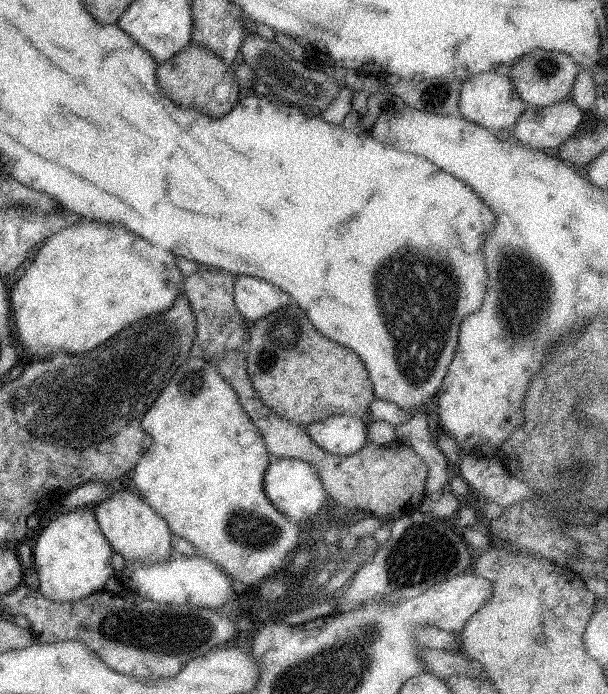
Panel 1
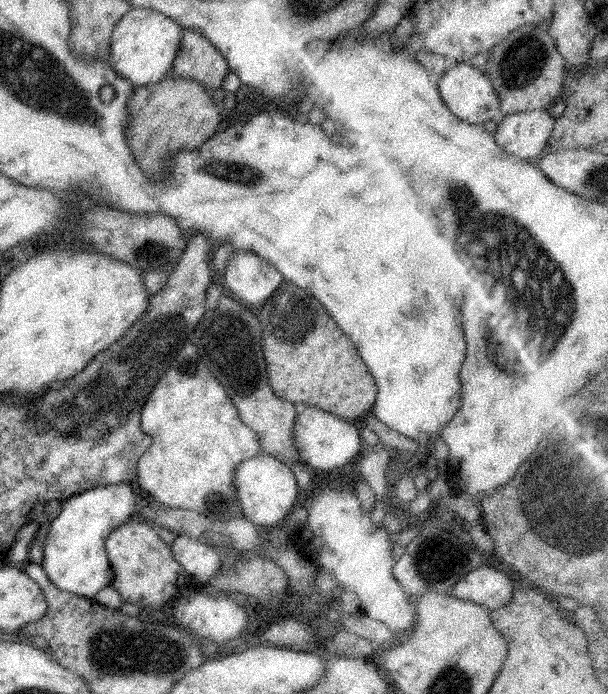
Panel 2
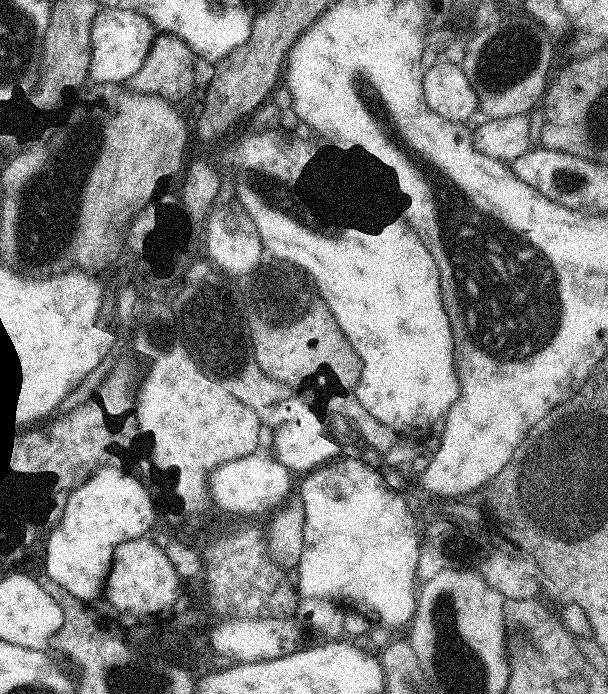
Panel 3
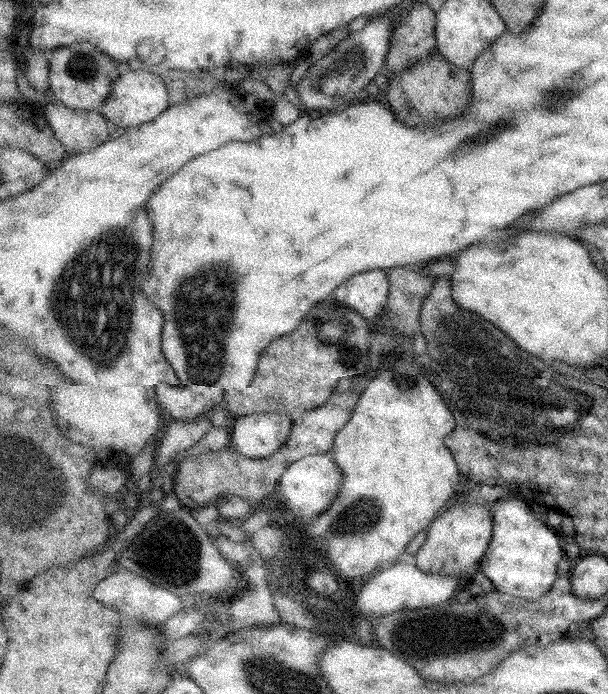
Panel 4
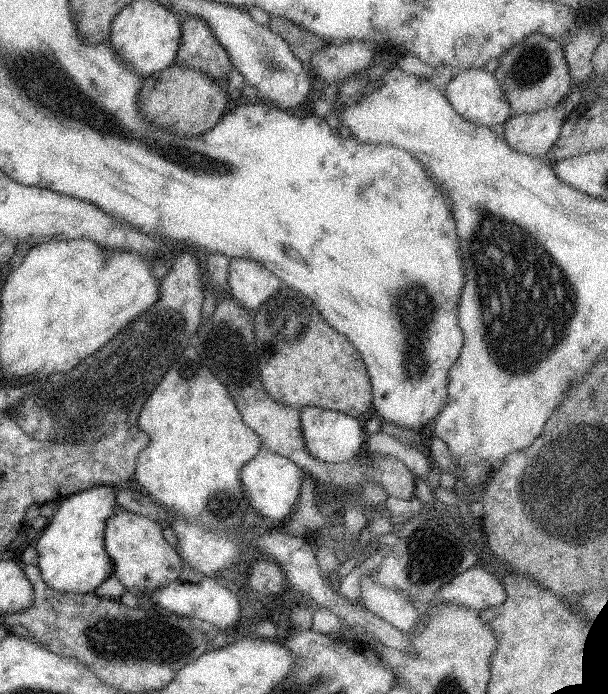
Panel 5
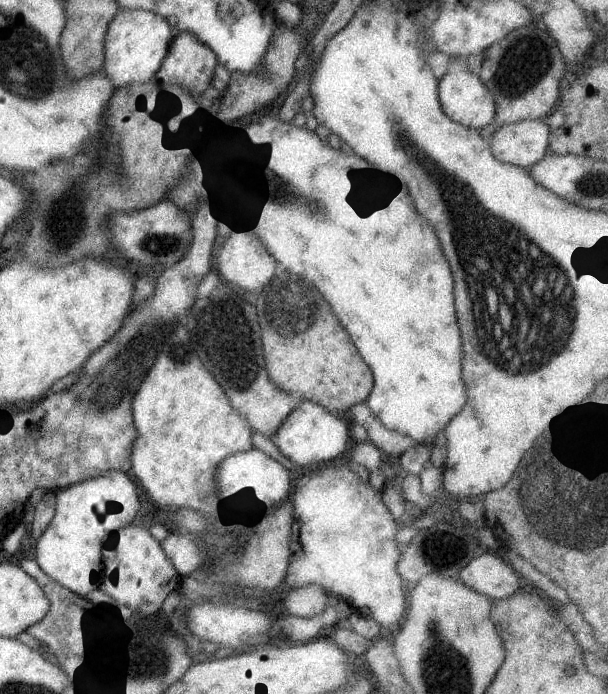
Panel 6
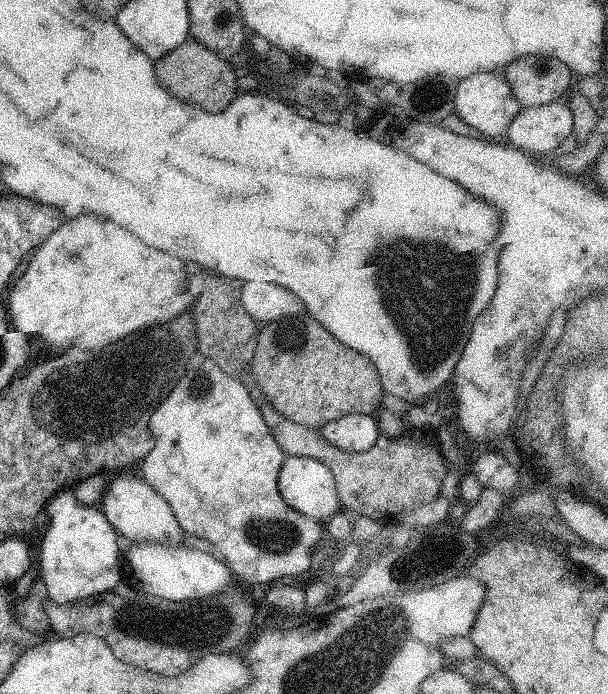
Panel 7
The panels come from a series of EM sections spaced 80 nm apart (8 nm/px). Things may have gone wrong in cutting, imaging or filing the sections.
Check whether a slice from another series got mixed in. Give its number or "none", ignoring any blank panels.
none

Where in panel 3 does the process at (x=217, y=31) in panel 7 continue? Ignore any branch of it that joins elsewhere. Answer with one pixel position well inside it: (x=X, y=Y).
(x=168, y=70)

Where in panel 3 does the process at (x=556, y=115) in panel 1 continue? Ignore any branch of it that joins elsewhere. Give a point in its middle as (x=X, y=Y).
(x=504, y=139)

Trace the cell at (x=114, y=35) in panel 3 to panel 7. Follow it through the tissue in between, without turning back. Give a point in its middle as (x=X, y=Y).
(x=155, y=21)

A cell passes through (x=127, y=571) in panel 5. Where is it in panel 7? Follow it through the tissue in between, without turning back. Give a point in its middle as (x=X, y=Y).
(x=132, y=508)

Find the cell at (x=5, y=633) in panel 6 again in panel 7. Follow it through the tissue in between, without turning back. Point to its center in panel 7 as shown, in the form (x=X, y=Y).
(x=10, y=560)

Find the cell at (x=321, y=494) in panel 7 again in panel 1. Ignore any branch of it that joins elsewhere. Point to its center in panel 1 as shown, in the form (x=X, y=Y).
(x=293, y=487)

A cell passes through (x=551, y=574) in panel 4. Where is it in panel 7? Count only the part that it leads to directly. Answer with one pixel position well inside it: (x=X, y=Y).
(x=79, y=558)

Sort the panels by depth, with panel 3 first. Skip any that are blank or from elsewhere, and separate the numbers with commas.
3, 6, 2, 5, 4, 1, 7

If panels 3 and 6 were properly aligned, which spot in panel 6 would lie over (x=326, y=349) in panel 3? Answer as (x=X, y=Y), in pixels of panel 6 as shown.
(x=337, y=355)

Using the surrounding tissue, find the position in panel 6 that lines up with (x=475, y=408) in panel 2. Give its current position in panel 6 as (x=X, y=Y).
(x=472, y=404)

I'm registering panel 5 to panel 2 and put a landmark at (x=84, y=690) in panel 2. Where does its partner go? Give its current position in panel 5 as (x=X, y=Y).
(x=81, y=686)

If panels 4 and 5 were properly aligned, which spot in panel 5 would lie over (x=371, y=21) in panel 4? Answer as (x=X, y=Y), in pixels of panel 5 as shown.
(x=248, y=20)

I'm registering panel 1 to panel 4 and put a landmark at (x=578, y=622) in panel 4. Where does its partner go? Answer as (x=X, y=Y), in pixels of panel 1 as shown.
(x=17, y=623)

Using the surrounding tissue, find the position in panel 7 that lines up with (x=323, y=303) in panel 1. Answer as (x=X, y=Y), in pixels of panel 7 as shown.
(x=332, y=302)

